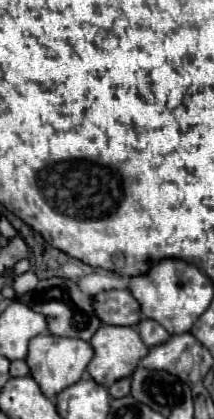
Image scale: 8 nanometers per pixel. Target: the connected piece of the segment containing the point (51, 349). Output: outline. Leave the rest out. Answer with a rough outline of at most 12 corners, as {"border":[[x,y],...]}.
{"border":[[37,335],[31,377],[49,399],[77,383],[93,357],[83,339]]}

